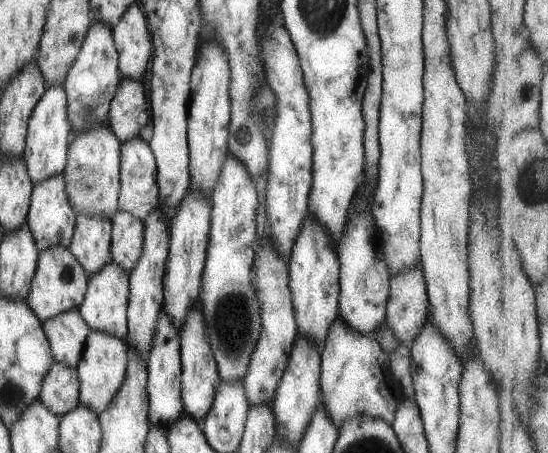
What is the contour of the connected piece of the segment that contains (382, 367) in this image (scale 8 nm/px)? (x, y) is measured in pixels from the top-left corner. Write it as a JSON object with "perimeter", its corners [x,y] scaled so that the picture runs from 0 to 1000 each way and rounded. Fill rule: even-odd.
{"perimeter":[[[613,702],[582,777],[582,879],[595,916],[602,921],[602,934],[609,934],[617,947],[624,934],[631,934],[631,925],[664,914],[679,925],[701,925],[708,938],[715,938],[719,907],[726,887],[734,885],[735,863],[719,841],[710,784],[697,775],[675,737],[639,731],[624,704]]]}

